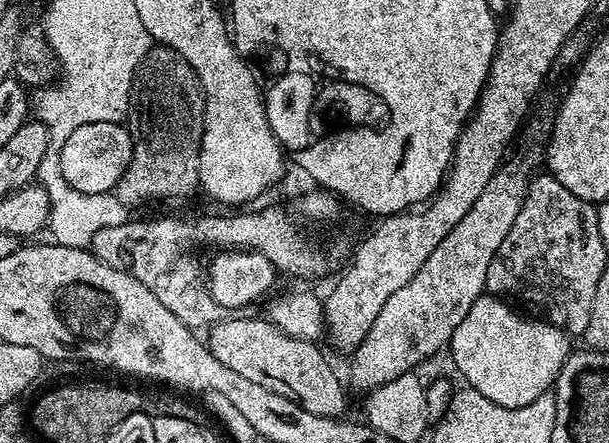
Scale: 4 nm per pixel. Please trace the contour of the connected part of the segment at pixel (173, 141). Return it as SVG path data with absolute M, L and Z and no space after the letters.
M151 45L134 74L130 89L128 133L134 139L134 151L116 187L117 198L127 208L158 202L161 198L186 198L199 189L198 165L205 103L198 73L172 48Z

